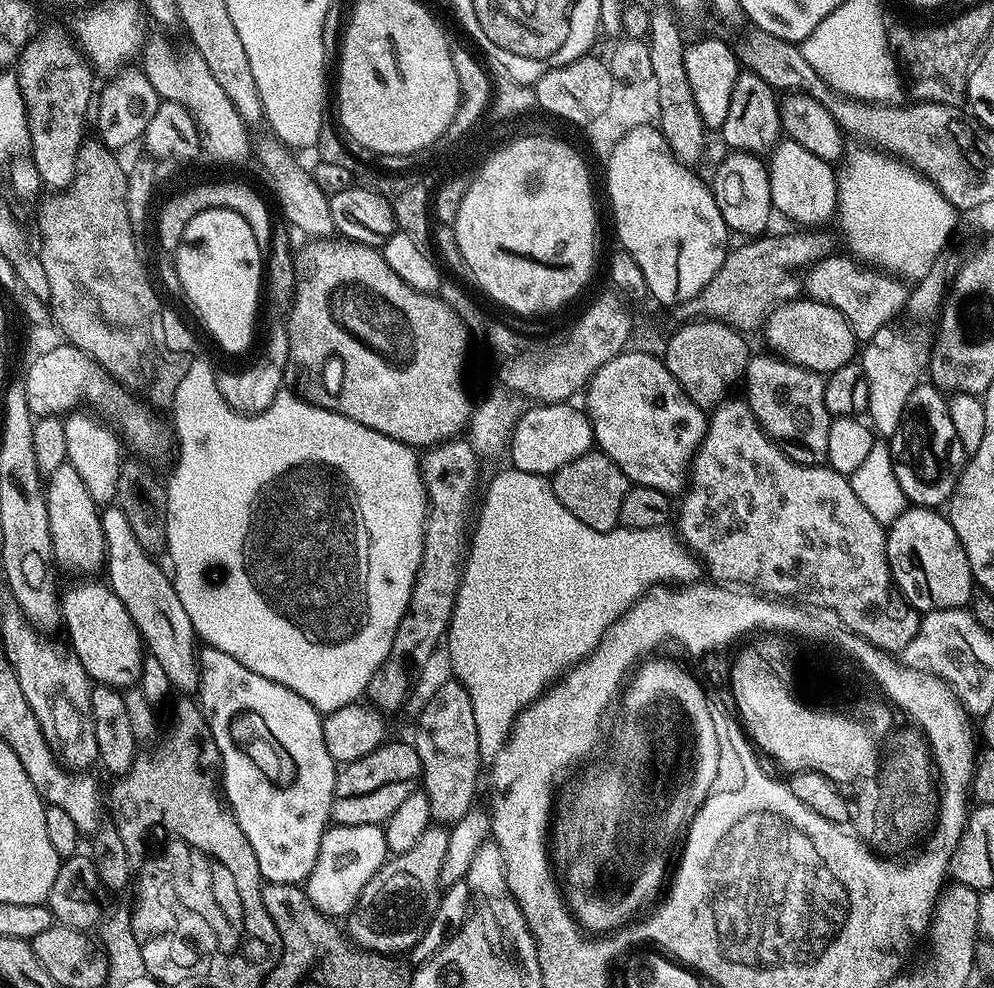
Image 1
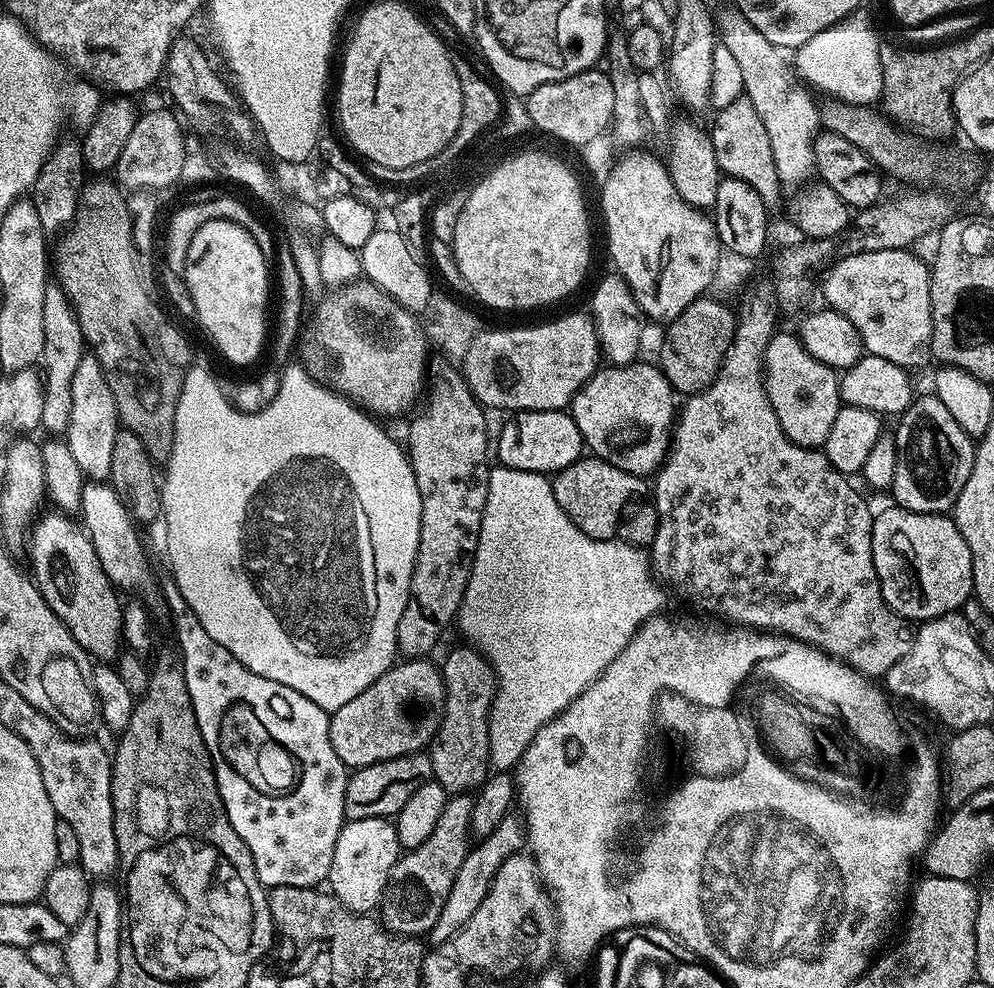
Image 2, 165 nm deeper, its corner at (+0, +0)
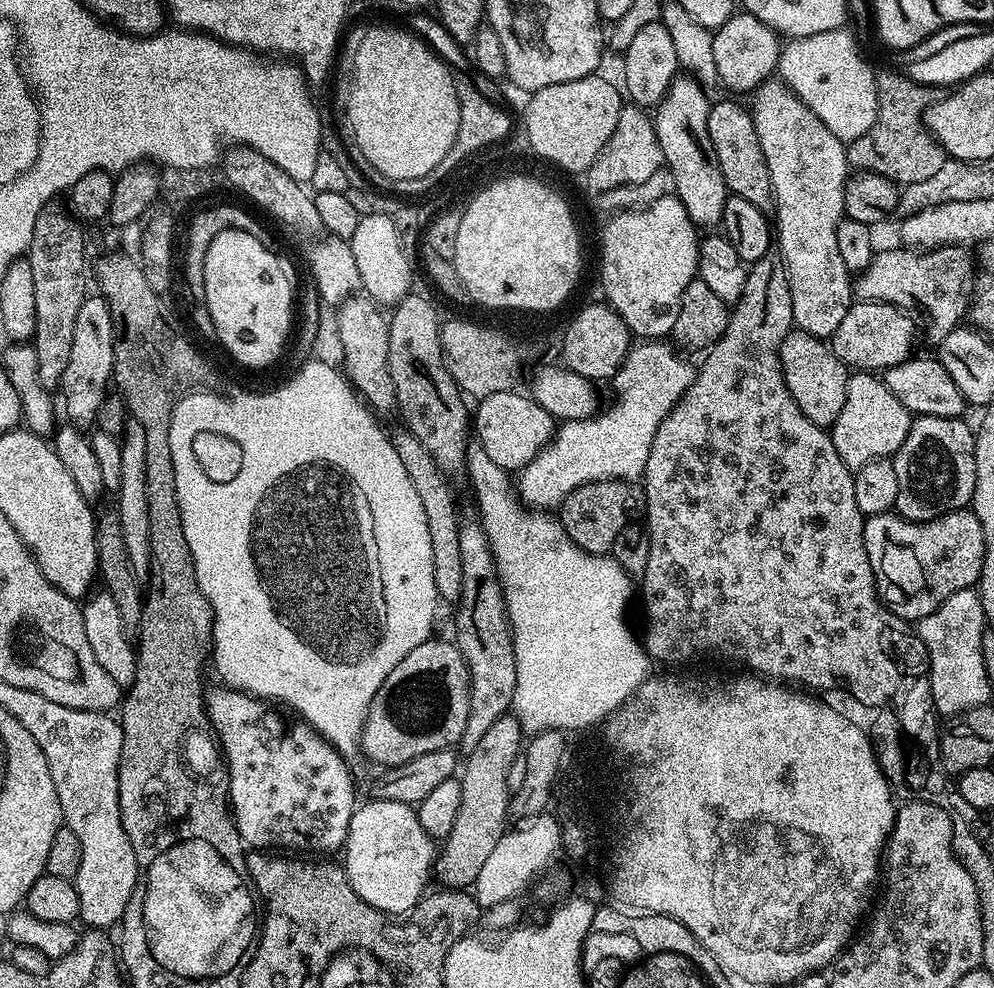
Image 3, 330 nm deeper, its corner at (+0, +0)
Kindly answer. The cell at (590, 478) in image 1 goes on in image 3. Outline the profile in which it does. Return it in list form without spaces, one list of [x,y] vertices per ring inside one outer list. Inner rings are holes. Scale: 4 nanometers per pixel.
[[[595,480],[593,484],[578,486],[569,494],[564,503],[558,509],[558,519],[566,530],[566,534],[576,543],[579,548],[586,550],[595,556],[602,556],[611,553],[614,546],[614,538],[622,534],[622,530],[633,519],[632,507],[638,504],[638,492],[627,480]]]

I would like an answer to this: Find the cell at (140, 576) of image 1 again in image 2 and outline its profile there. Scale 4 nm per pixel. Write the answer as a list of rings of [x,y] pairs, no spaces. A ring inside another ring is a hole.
[[[85,483],[80,495],[78,516],[90,542],[94,542],[94,554],[98,554],[98,562],[102,562],[102,570],[106,570],[113,586],[123,590],[128,580],[143,578],[144,571],[148,568],[148,560],[144,557],[144,544],[136,533],[137,521],[132,519],[132,514],[125,506],[124,499],[113,490],[111,483]]]

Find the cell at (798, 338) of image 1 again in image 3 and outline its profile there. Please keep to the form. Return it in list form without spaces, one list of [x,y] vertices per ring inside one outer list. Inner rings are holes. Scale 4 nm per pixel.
[[[878,300],[854,302],[830,338],[832,353],[852,370],[876,374],[898,366],[910,359],[916,344],[916,324],[908,316],[911,315],[905,309],[894,304],[882,304]]]

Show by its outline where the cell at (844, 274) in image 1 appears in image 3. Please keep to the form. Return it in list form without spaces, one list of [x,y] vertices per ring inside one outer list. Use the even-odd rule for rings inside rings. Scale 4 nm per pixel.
[[[895,246],[885,252],[877,251],[870,266],[854,280],[854,292],[860,300],[878,300],[882,304],[894,304],[898,308],[913,310],[921,308],[936,323],[937,337],[950,334],[965,319],[970,293],[974,288],[974,260],[960,246],[945,246],[931,250],[917,250],[907,246]]]

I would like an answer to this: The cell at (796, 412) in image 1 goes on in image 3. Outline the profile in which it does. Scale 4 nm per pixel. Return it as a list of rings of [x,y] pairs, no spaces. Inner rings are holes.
[[[799,330],[786,334],[780,347],[780,365],[798,410],[802,410],[802,414],[806,414],[806,418],[818,427],[831,429],[838,414],[842,414],[842,406],[846,406],[846,386],[850,375],[848,365],[832,353],[831,347],[821,337]]]

